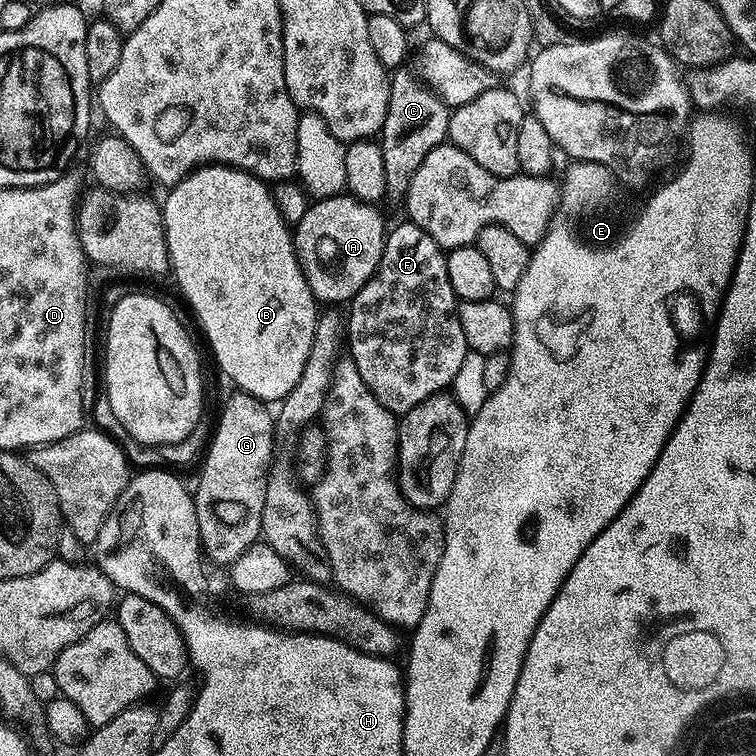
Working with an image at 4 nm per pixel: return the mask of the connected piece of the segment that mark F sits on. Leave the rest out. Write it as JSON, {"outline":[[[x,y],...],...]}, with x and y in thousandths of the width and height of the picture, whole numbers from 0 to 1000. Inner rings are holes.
{"outline":[[[544,294],[533,295],[526,298],[520,307],[517,303],[509,311],[508,329],[505,331],[504,345],[500,347],[499,357],[484,372],[483,377],[474,384],[471,392],[464,396],[463,406],[466,409],[460,413],[460,423],[458,418],[458,439],[460,434],[459,470],[468,479],[468,484],[474,484],[474,495],[479,495],[479,505],[484,505],[489,521],[495,521],[495,526],[500,526],[500,532],[505,532],[505,537],[511,537],[511,542],[516,542],[520,548],[541,545],[544,540],[553,537],[553,532],[569,526],[577,519],[589,517],[602,504],[606,489],[611,489],[611,479],[622,464],[616,452],[616,442],[611,442],[611,431],[606,426],[606,415],[603,414],[606,398],[601,384],[595,378],[595,362],[590,362],[593,340],[589,329],[582,328],[579,320],[574,320],[574,315],[569,315],[569,310],[563,310],[563,304],[558,304],[553,298]]]}

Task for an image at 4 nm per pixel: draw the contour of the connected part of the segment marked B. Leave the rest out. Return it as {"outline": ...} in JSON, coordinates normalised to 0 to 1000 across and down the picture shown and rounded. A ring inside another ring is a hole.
{"outline":[[[282,217],[261,222],[246,237],[237,238],[224,254],[228,255],[214,265],[214,279],[225,360],[226,364],[233,364],[233,376],[238,380],[239,389],[249,396],[255,415],[265,422],[265,434],[270,438],[276,458],[280,459],[280,471],[286,475],[287,484],[312,507],[311,512],[316,517],[351,532],[361,532],[360,529],[374,532],[384,521],[384,516],[389,516],[389,511],[394,511],[394,500],[399,500],[405,474],[410,474],[410,458],[415,452],[415,437],[421,422],[421,411],[418,413],[421,401],[397,356],[388,323],[388,308],[384,306],[382,298],[377,296],[368,283],[368,272],[362,272],[358,247],[351,239],[332,233],[317,222]]]}

